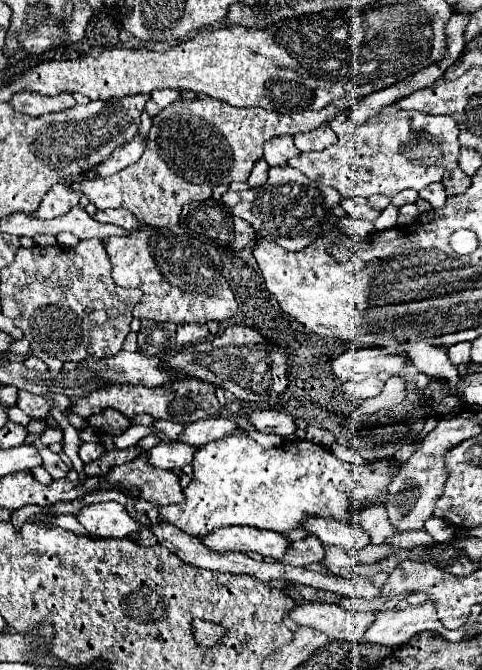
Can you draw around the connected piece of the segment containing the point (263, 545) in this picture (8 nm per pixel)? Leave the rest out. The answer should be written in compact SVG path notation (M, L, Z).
M225 526L213 530L211 534L199 536L199 540L203 542L203 546L219 554L257 552L261 556L271 556L275 560L279 560L281 554L285 554L289 548L289 540L285 536L253 526Z

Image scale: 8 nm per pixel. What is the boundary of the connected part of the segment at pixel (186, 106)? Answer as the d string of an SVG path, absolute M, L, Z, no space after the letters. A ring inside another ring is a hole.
M211 96L203 98L181 98L161 110L153 118L153 126L147 136L147 148L141 156L139 162L133 166L127 166L125 170L113 174L113 176L101 176L91 182L81 182L83 194L97 206L97 208L125 208L129 210L137 220L155 224L155 226L165 226L171 228L179 222L181 208L189 202L201 202L211 198L213 188L221 184L231 184L231 182L247 182L253 164L263 156L263 142L275 136L283 134L299 134L299 132L309 132L317 126L327 124L329 120L345 116L345 108L339 104L331 104L323 110L307 110L307 112L293 112L293 114L277 114L269 112L263 108L233 108L223 100L215 100Z

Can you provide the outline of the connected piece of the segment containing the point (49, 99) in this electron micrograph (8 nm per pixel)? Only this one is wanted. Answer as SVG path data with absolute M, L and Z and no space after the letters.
M17 92L11 98L11 106L15 112L21 114L29 114L29 116L41 116L47 112L61 112L65 108L75 106L75 98L73 94L57 94L57 96L41 96L41 94L33 94L33 92Z

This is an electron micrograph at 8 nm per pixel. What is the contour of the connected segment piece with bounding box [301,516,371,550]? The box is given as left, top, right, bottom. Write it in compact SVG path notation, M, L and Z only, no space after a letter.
M311 516L301 524L301 528L315 534L325 544L343 546L347 550L361 550L371 544L371 538L363 528L353 524L341 524L339 520L331 520L331 518Z

